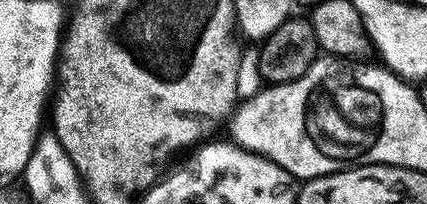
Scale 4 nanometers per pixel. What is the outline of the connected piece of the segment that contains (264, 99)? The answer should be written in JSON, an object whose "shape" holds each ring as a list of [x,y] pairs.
{"shape":[[[333,55],[316,58],[301,74],[301,78],[290,80],[288,84],[272,84],[260,90],[256,96],[244,99],[230,117],[230,139],[241,148],[248,148],[258,156],[267,156],[277,166],[281,166],[296,181],[306,182],[314,176],[328,176],[343,169],[339,158],[337,162],[327,160],[327,154],[319,154],[303,134],[303,102],[309,100],[309,88],[315,78],[323,78],[333,68]]]}

